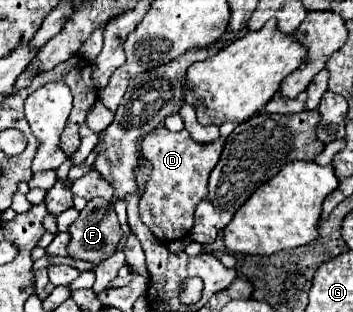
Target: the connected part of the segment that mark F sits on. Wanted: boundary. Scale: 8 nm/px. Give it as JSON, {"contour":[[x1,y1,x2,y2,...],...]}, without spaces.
{"contour":[[92,198,68,228,70,244,68,256,74,260,88,260,98,266,116,252,122,236,118,216,110,202]]}

